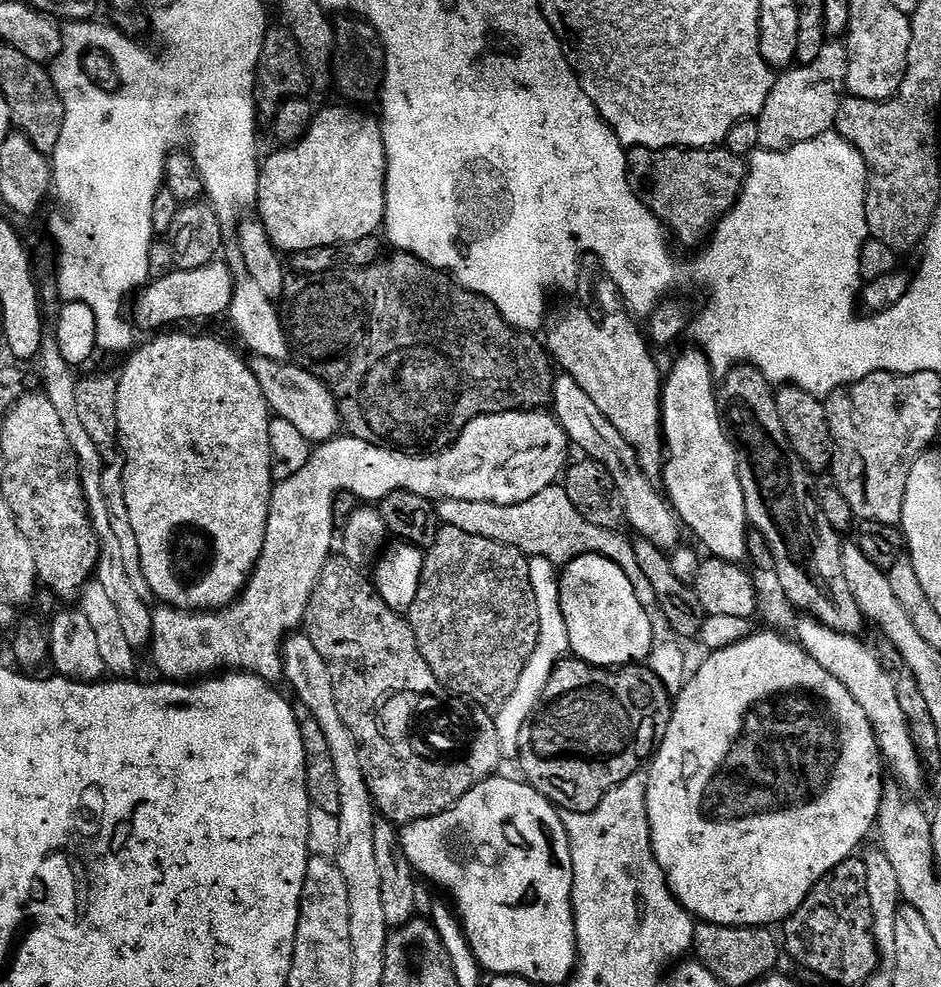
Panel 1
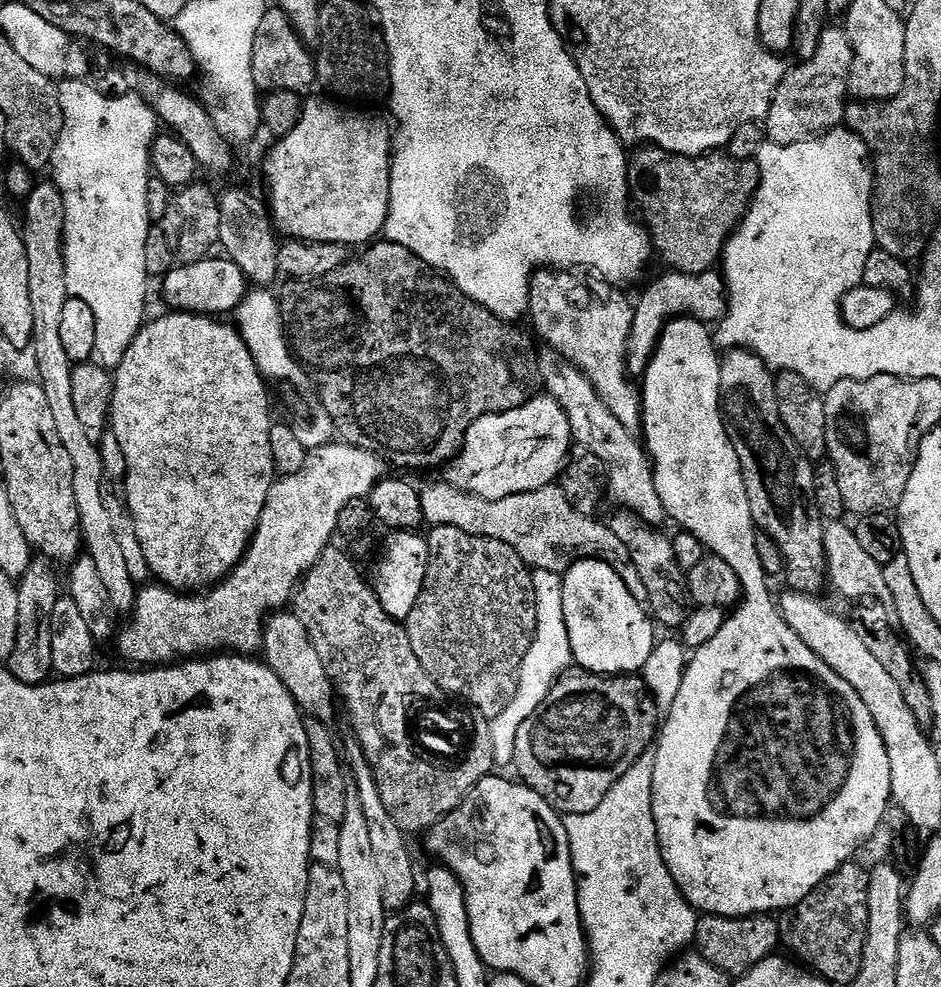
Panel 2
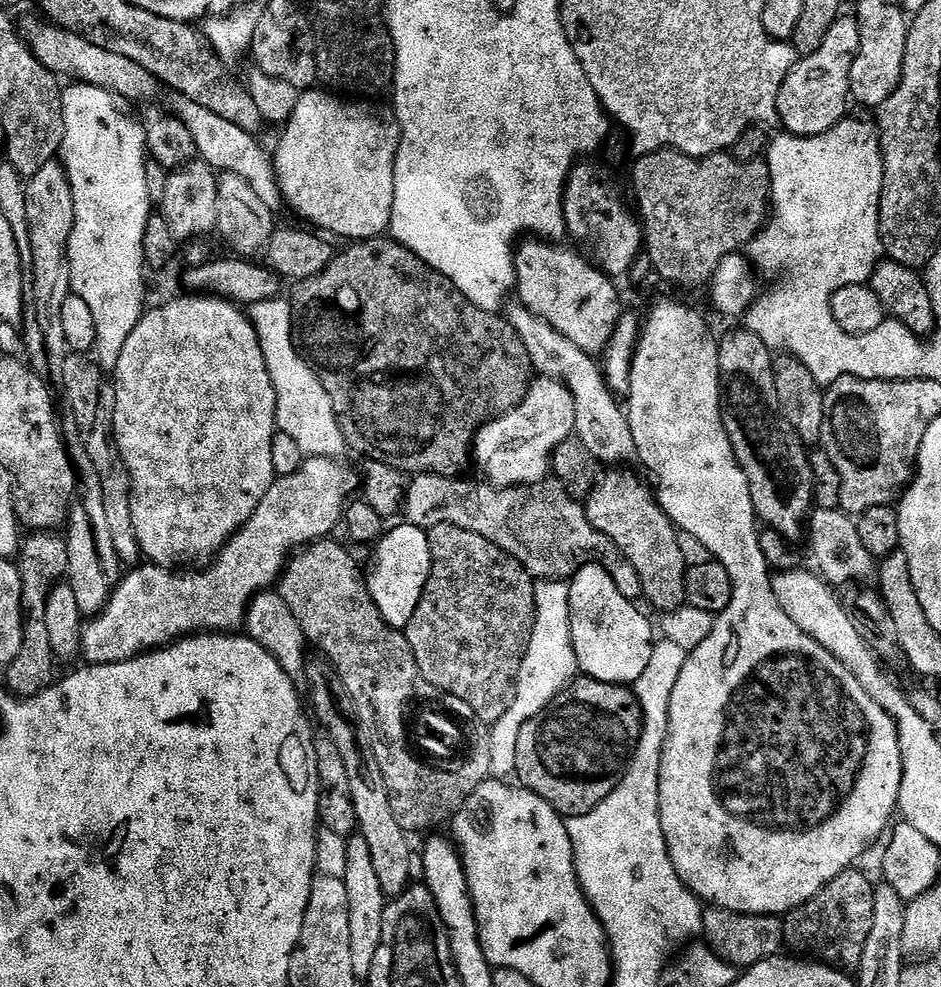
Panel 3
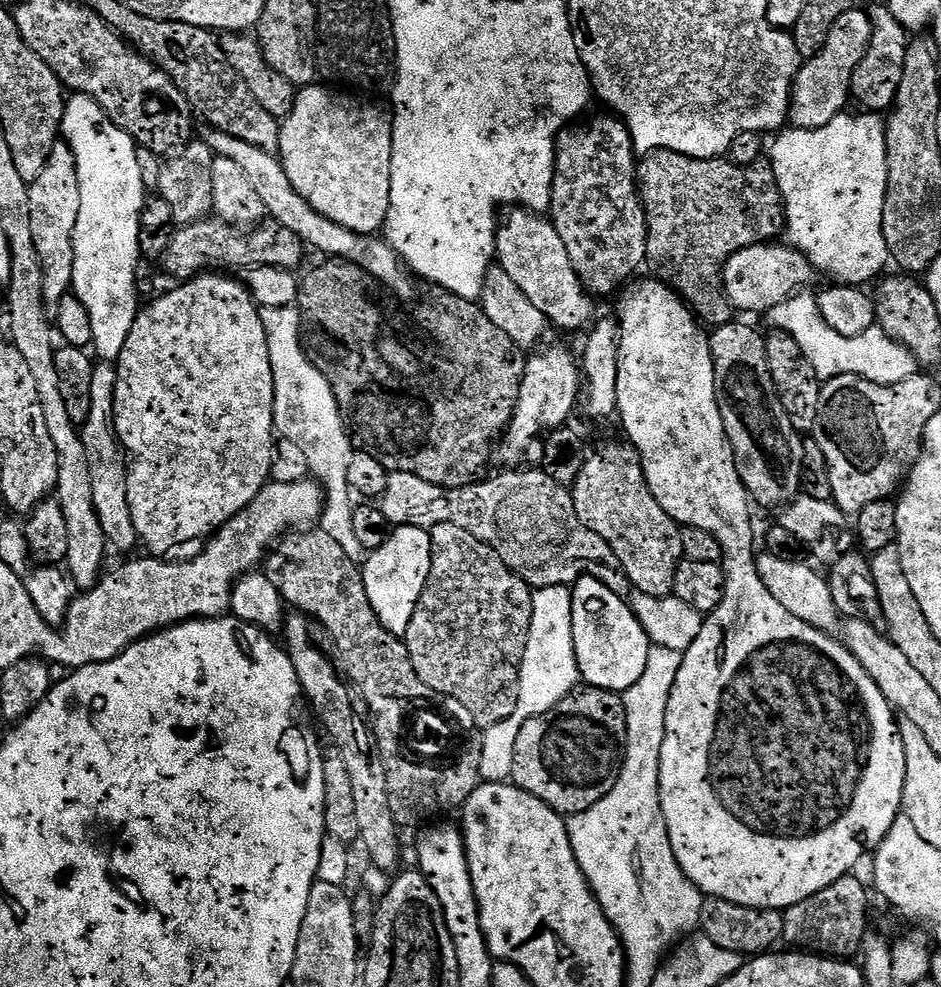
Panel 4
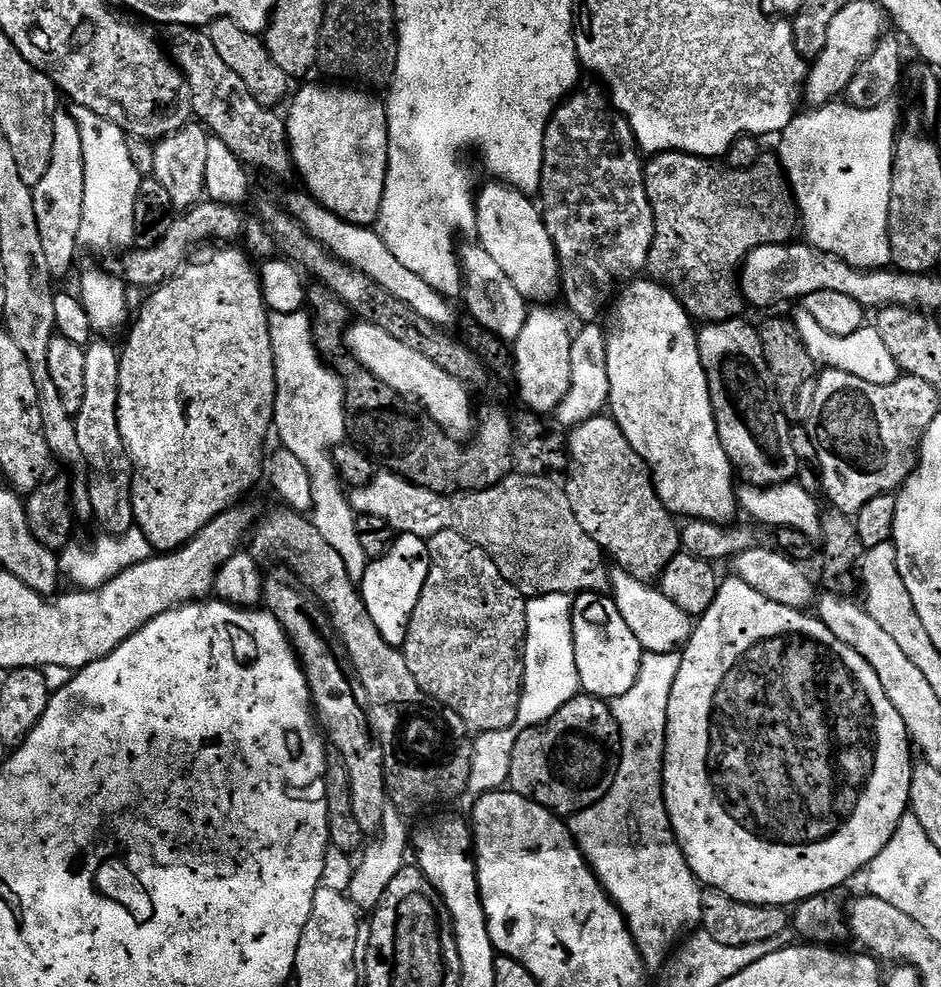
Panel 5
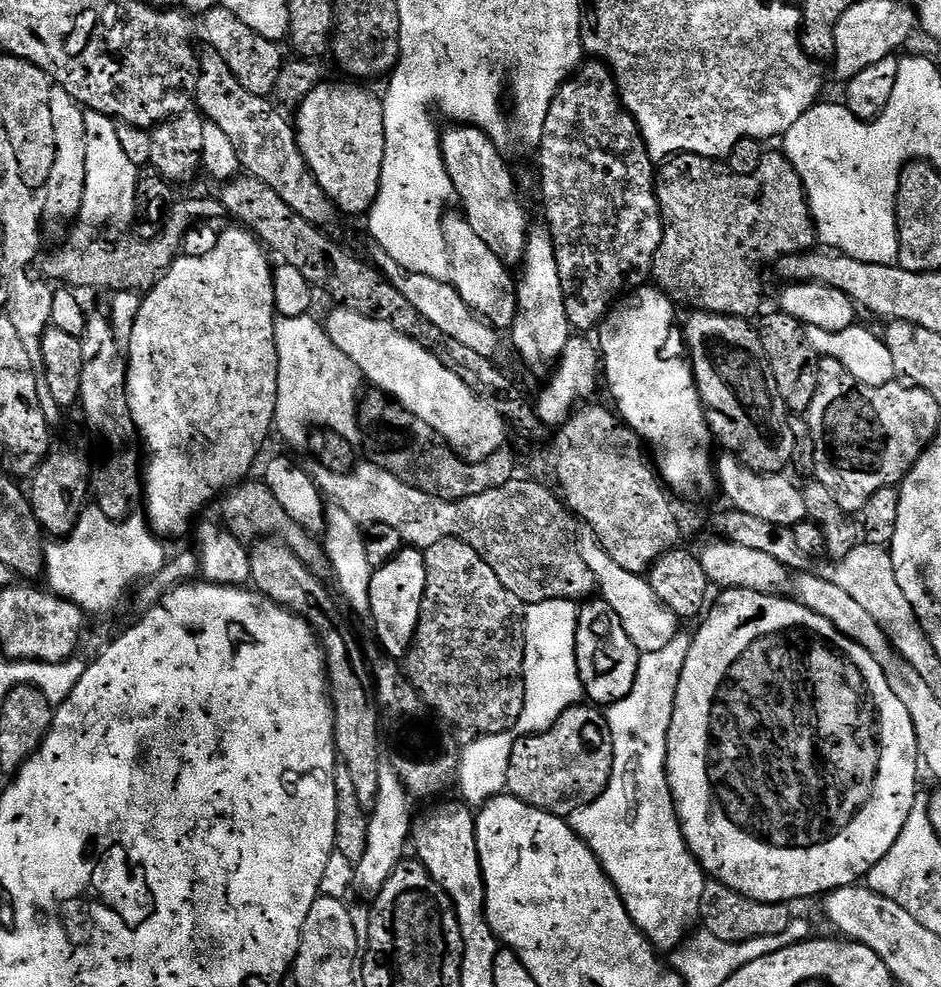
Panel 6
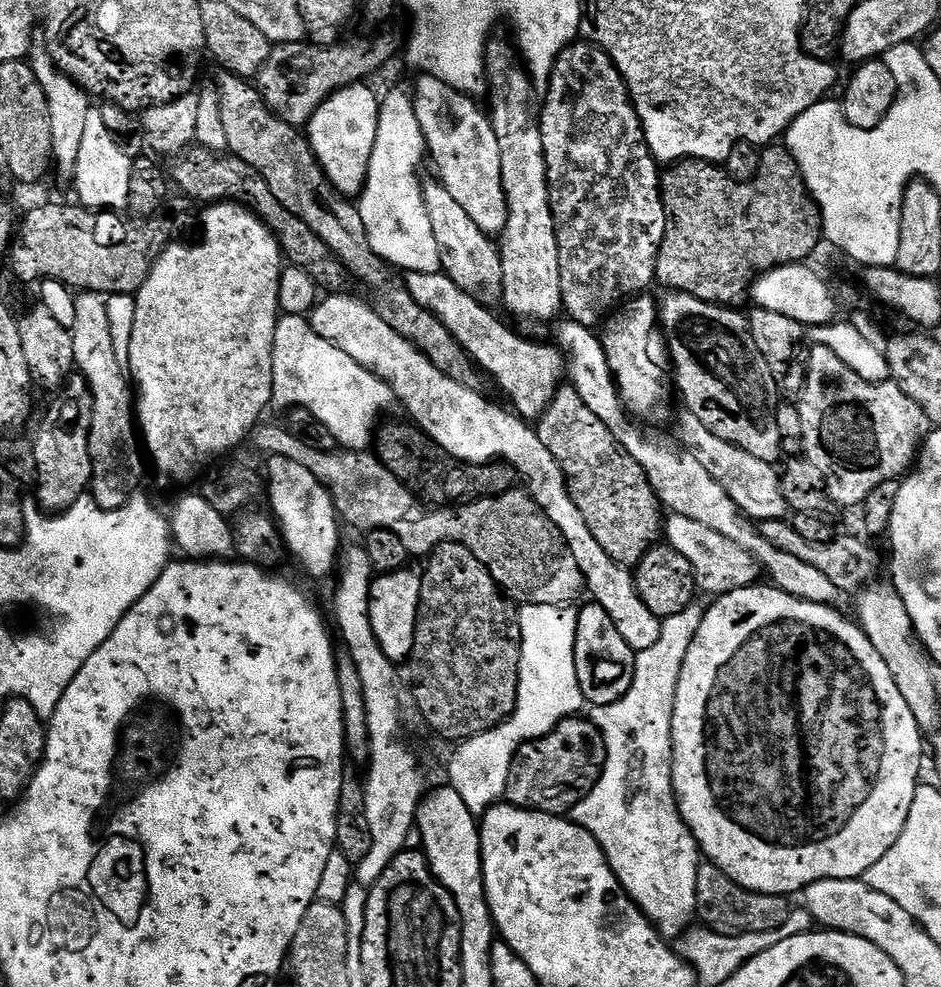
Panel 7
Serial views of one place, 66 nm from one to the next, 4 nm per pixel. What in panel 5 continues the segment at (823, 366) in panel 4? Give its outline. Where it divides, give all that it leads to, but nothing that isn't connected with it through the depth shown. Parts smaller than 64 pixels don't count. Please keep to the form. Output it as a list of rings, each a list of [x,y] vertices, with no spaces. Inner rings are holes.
[[[803,310],[797,312],[797,316],[794,316],[796,329],[804,340],[806,350],[810,350],[810,358],[814,358],[817,365],[825,369],[837,368],[846,374],[854,374],[866,382],[875,384],[889,384],[900,379],[902,375],[900,367],[890,354],[890,350],[886,350],[886,342],[882,342],[875,327],[865,326],[849,336],[835,336],[822,330],[822,326],[818,326],[814,314]]]

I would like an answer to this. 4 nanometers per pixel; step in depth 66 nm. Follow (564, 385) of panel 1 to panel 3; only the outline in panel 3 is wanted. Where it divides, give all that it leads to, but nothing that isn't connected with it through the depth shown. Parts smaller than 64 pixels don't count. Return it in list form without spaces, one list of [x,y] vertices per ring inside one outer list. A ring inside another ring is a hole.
[[[513,302],[507,305],[508,313],[506,319],[508,324],[522,338],[522,346],[526,346],[526,354],[530,354],[530,362],[533,369],[541,377],[549,380],[559,380],[560,383],[567,386],[574,400],[574,422],[576,423],[575,439],[580,439],[580,444],[589,452],[591,459],[598,462],[608,464],[604,466],[624,466],[627,460],[630,462],[636,460],[636,447],[634,446],[634,434],[630,434],[630,422],[626,415],[625,409],[616,405],[614,394],[608,387],[606,378],[602,373],[599,363],[596,364],[591,355],[582,350],[578,350],[578,346],[574,346],[574,342],[570,342],[568,338],[562,338],[562,334],[558,334],[556,330],[548,322],[542,318],[535,316],[530,309],[524,304]]]

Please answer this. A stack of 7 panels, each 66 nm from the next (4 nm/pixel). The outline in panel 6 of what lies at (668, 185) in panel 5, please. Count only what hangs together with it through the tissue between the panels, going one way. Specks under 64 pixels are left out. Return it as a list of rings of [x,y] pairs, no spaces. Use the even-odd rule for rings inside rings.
[[[765,151],[762,166],[754,174],[734,174],[720,158],[681,152],[669,156],[656,172],[656,197],[664,220],[662,242],[654,254],[651,279],[677,305],[719,316],[737,316],[751,321],[759,317],[760,267],[775,265],[790,254],[810,252],[817,247],[816,223],[808,207],[804,183],[783,151]]]

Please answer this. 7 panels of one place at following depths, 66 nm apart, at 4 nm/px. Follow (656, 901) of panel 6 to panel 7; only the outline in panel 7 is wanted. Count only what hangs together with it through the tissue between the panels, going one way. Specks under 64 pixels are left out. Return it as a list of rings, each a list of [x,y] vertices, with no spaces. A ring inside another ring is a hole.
[[[694,602],[686,610],[682,610],[682,614],[663,617],[658,642],[654,642],[654,646],[650,646],[650,650],[642,650],[636,653],[636,669],[634,670],[632,685],[627,694],[618,702],[596,706],[591,709],[590,719],[602,734],[606,746],[606,762],[594,790],[590,794],[586,794],[586,798],[582,798],[582,802],[578,802],[573,806],[570,813],[573,824],[582,826],[587,832],[594,834],[598,846],[602,846],[602,850],[606,854],[618,882],[626,890],[626,894],[648,915],[648,919],[660,931],[661,936],[669,942],[675,941],[676,937],[681,936],[684,931],[693,927],[694,917],[696,916],[698,870],[702,863],[702,853],[696,847],[696,839],[692,837],[691,830],[688,829],[686,822],[680,816],[680,807],[676,805],[676,791],[672,789],[672,719],[674,718],[674,698],[678,690],[678,678],[682,674],[682,662],[686,658],[686,650],[690,650],[690,642],[694,642],[694,634],[698,634],[698,626],[702,622],[704,614],[705,609],[703,607],[699,608],[699,603]]]

